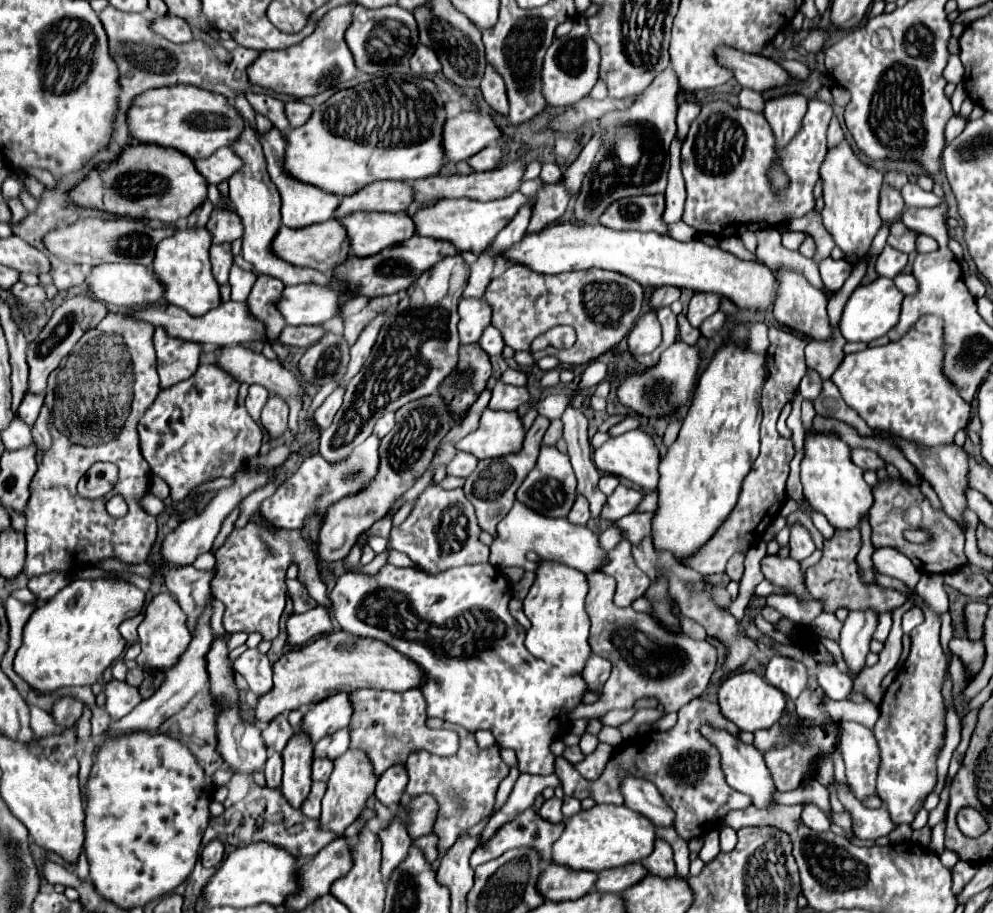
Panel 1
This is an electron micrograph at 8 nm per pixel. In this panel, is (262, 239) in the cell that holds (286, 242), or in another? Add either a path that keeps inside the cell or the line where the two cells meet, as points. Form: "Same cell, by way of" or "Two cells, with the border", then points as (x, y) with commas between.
Two cells, with the border (283, 225), (276, 238), (274, 238), (274, 252), (290, 264), (317, 268), (320, 272), (330, 275)

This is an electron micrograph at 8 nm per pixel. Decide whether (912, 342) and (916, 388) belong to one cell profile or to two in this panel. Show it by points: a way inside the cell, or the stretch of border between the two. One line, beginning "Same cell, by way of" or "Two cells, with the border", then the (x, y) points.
Same cell, by way of (911, 365)

